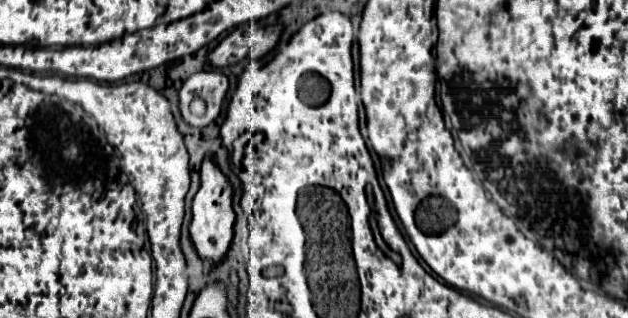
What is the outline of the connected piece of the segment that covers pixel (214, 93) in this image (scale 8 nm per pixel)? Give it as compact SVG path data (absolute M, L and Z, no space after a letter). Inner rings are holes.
M201 71L191 75L179 91L179 107L183 119L193 127L209 125L219 117L227 91L229 91L229 79L219 71ZM195 95L207 101L207 113L203 117L195 117L189 111L189 103L193 101Z

